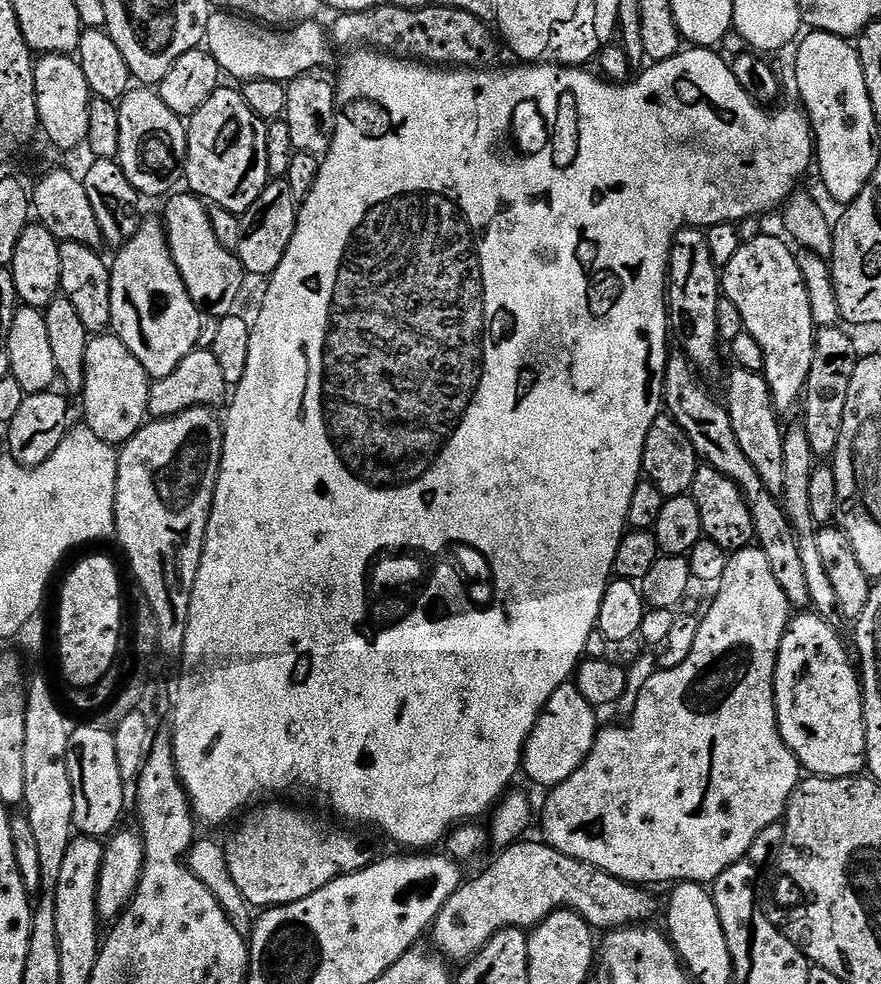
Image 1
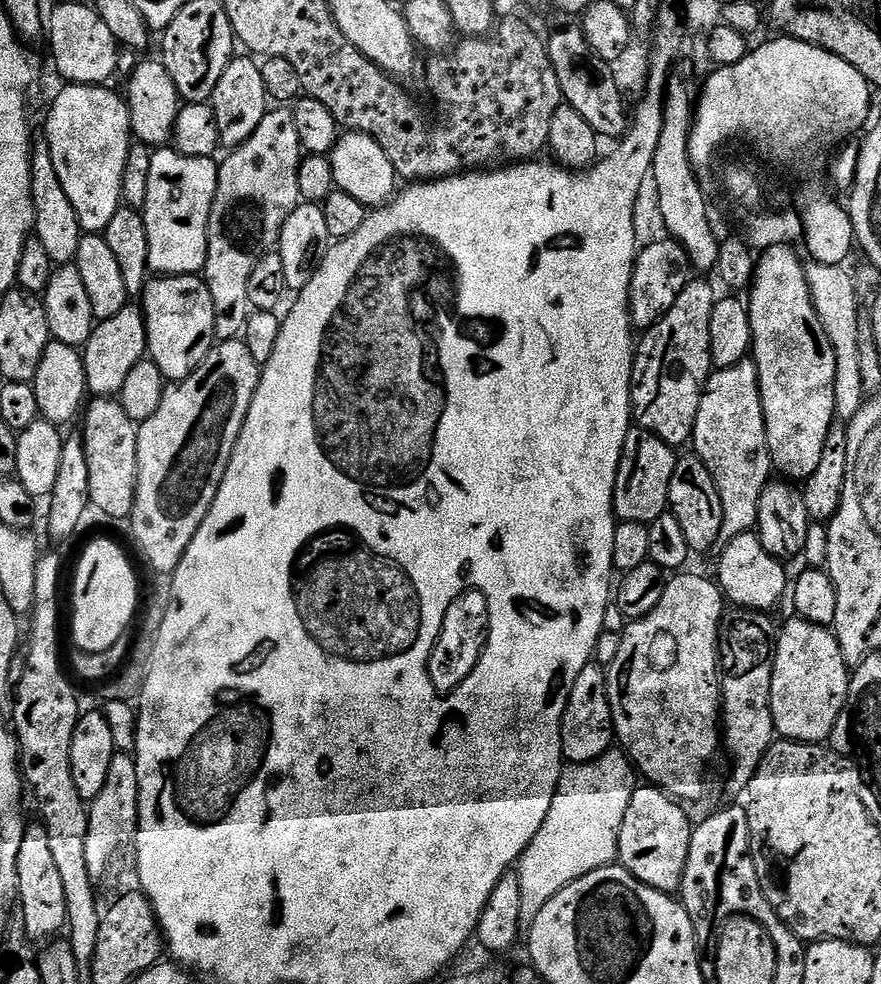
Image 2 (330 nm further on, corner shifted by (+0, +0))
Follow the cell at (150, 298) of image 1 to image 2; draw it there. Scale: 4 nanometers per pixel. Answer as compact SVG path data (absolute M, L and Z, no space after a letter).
M199 275L160 276L149 279L142 293L142 311L148 321L147 355L162 370L165 381L190 378L211 354L216 338L214 298Z

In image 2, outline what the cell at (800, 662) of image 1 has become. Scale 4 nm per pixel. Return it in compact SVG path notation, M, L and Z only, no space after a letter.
M792 618L785 628L779 629L774 641L772 658L772 717L777 733L785 740L797 740L803 744L824 744L834 730L840 711L848 697L850 666L844 661L842 650L836 641L835 631Z

